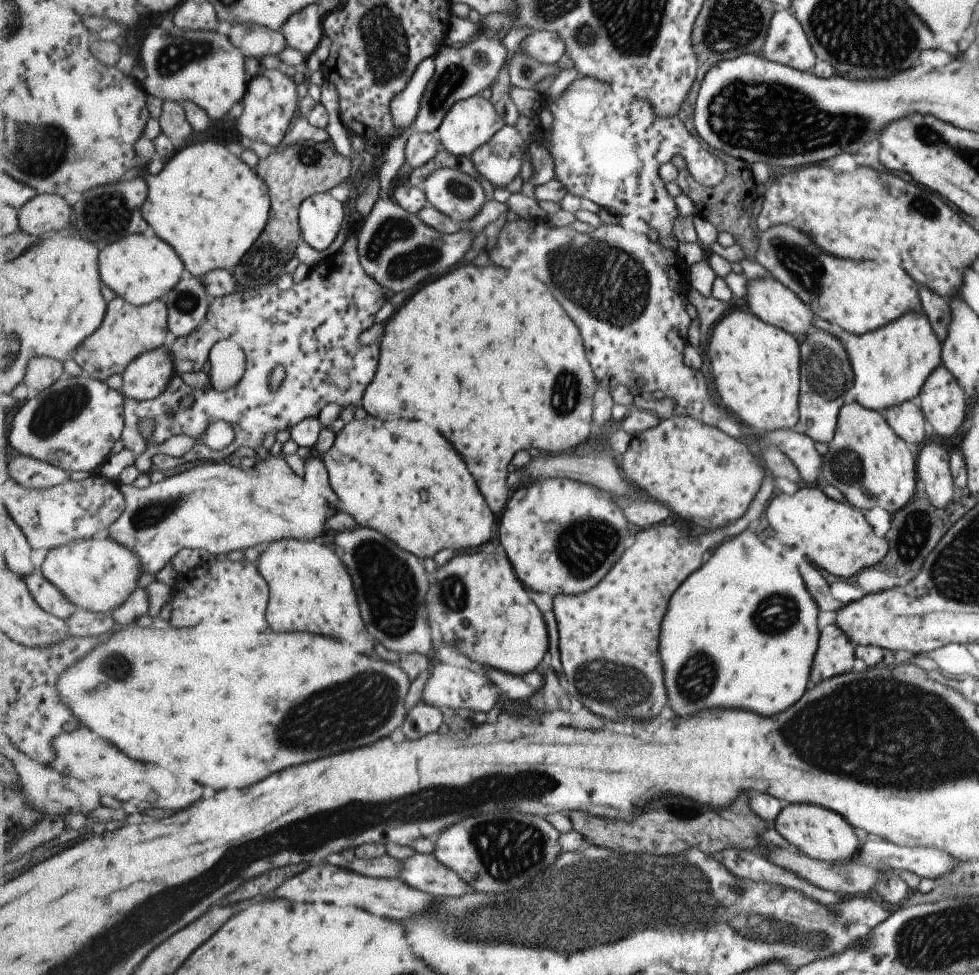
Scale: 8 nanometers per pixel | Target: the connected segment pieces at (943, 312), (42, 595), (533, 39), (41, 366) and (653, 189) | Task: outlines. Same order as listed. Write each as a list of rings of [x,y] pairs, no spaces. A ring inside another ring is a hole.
[[[919,286],[918,297],[922,312],[927,317],[936,337],[942,341],[946,335],[946,328],[950,319],[948,302],[924,286]]]
[[[40,569],[33,576],[26,577],[26,582],[35,601],[53,616],[65,620],[75,614],[78,608],[75,602],[71,602],[55,584],[51,584]]]
[[[533,31],[523,39],[518,50],[542,63],[554,65],[563,58],[566,44],[558,34],[549,31]]]
[[[37,356],[27,366],[27,374],[25,374],[23,386],[28,388],[29,393],[39,394],[43,390],[51,388],[65,374],[63,362],[55,360],[55,358],[47,358],[47,356]]]
[[[579,75],[554,103],[543,102],[542,110],[552,112],[554,116],[546,141],[541,128],[538,128],[537,138],[538,141],[542,139],[539,143],[554,160],[554,180],[563,184],[568,193],[589,199],[616,215],[629,214],[633,218],[642,218],[657,230],[663,247],[678,253],[679,242],[673,234],[673,222],[679,211],[675,206],[674,196],[666,189],[667,183],[659,176],[659,169],[679,155],[687,161],[687,171],[697,184],[714,187],[725,180],[725,162],[707,148],[703,148],[703,144],[693,134],[689,134],[685,124],[676,116],[658,115],[649,99],[625,95],[611,83],[597,77]]]

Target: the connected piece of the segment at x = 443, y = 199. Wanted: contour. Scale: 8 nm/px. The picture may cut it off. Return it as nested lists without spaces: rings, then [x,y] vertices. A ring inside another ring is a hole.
[[[438,168],[423,189],[429,203],[460,225],[475,218],[487,200],[481,182],[456,168]]]

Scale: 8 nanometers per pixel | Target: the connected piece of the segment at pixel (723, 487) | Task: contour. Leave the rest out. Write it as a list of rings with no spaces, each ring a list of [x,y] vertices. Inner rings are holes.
[[[671,416],[659,422],[656,427],[635,435],[622,456],[622,470],[625,478],[641,492],[670,507],[673,514],[689,524],[703,528],[721,528],[739,520],[749,504],[755,500],[755,454],[747,443],[727,436],[723,430],[703,424],[691,417]]]

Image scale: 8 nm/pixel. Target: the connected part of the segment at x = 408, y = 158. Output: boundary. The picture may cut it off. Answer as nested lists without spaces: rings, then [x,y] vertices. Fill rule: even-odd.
[[[412,132],[404,149],[403,164],[413,169],[427,164],[442,148],[437,134]]]

